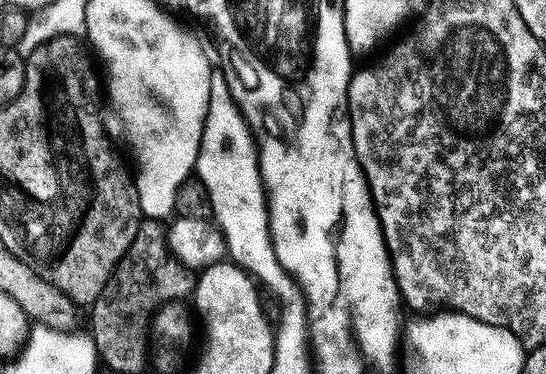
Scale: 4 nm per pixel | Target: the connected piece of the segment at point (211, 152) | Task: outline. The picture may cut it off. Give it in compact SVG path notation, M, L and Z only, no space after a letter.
M219 70L211 73L207 120L203 123L203 137L199 156L195 159L195 172L198 183L209 190L210 215L227 242L227 256L262 287L264 284L277 301L283 296L283 275L288 269L279 261L279 256L271 245L273 233L269 227L263 178L259 175L257 145L247 127L247 121L235 105L234 95L229 90L222 71Z

